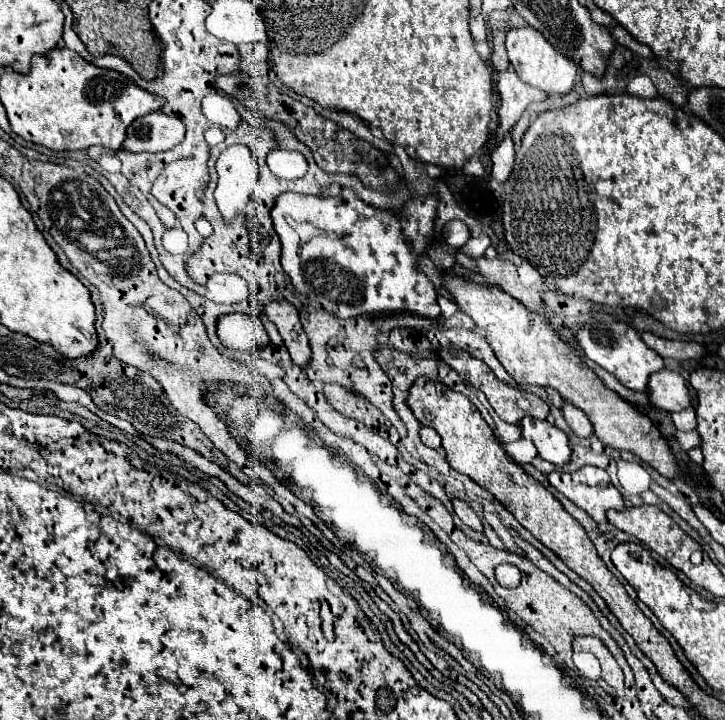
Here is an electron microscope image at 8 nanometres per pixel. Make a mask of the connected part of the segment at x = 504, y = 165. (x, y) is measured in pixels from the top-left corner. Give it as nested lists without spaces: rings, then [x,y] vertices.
[[[507,134],[505,140],[493,150],[491,160],[493,160],[493,178],[495,178],[499,184],[505,184],[507,178],[509,178],[509,174],[511,174],[513,160],[515,160],[515,148],[513,148],[513,140],[509,138],[509,134]]]

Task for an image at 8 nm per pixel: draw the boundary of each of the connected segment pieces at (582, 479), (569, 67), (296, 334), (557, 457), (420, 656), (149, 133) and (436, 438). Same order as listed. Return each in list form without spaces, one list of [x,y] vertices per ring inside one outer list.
[[[585,466],[571,474],[551,472],[547,480],[555,490],[559,490],[565,498],[583,508],[601,524],[607,522],[607,510],[625,510],[619,490],[611,484],[607,472],[601,468]]]
[[[523,26],[523,28],[513,28],[509,34],[507,34],[507,54],[509,54],[509,60],[515,68],[515,72],[519,74],[519,78],[523,82],[527,82],[529,86],[533,88],[539,88],[543,92],[549,92],[549,94],[555,94],[555,92],[569,92],[573,82],[575,82],[575,76],[577,76],[577,64],[573,60],[569,60],[567,56],[563,56],[561,52],[557,52],[547,40],[545,36],[535,30],[533,26]]]
[[[269,302],[265,306],[265,314],[269,320],[273,320],[279,328],[279,334],[285,340],[285,346],[291,354],[291,360],[305,368],[311,364],[311,348],[307,342],[307,334],[303,332],[303,326],[299,322],[299,312],[291,302]]]
[[[525,416],[521,420],[521,434],[523,438],[531,440],[537,450],[539,450],[539,456],[551,464],[557,464],[557,466],[565,466],[571,462],[571,446],[569,446],[569,438],[563,430],[559,430],[557,426],[549,424],[547,420],[539,422],[531,416]]]
[[[393,614],[391,616],[391,622],[393,622],[393,626],[395,626],[395,632],[397,632],[397,636],[399,636],[399,640],[403,642],[403,644],[407,644],[411,650],[413,650],[413,654],[417,656],[417,660],[427,668],[427,670],[435,670],[433,666],[431,666],[431,662],[425,658],[425,654],[419,650],[419,646],[417,646],[417,642],[407,634],[407,630],[405,630],[405,626],[403,626],[403,622],[401,622],[401,618],[397,616],[397,614]]]
[[[153,112],[153,114],[137,118],[127,128],[127,140],[125,140],[123,148],[129,152],[165,152],[165,150],[175,148],[183,140],[185,140],[185,124],[179,118],[167,116],[163,112]]]
[[[421,426],[419,428],[419,436],[421,436],[421,440],[423,440],[425,446],[435,448],[435,450],[441,450],[441,436],[435,430],[431,430],[427,426]]]

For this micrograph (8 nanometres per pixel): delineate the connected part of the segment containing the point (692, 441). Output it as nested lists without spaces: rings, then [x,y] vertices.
[[[679,430],[675,434],[675,438],[677,438],[677,442],[681,444],[683,450],[691,450],[691,448],[699,446],[699,434],[697,434],[697,430],[693,430],[693,432],[681,432]]]

